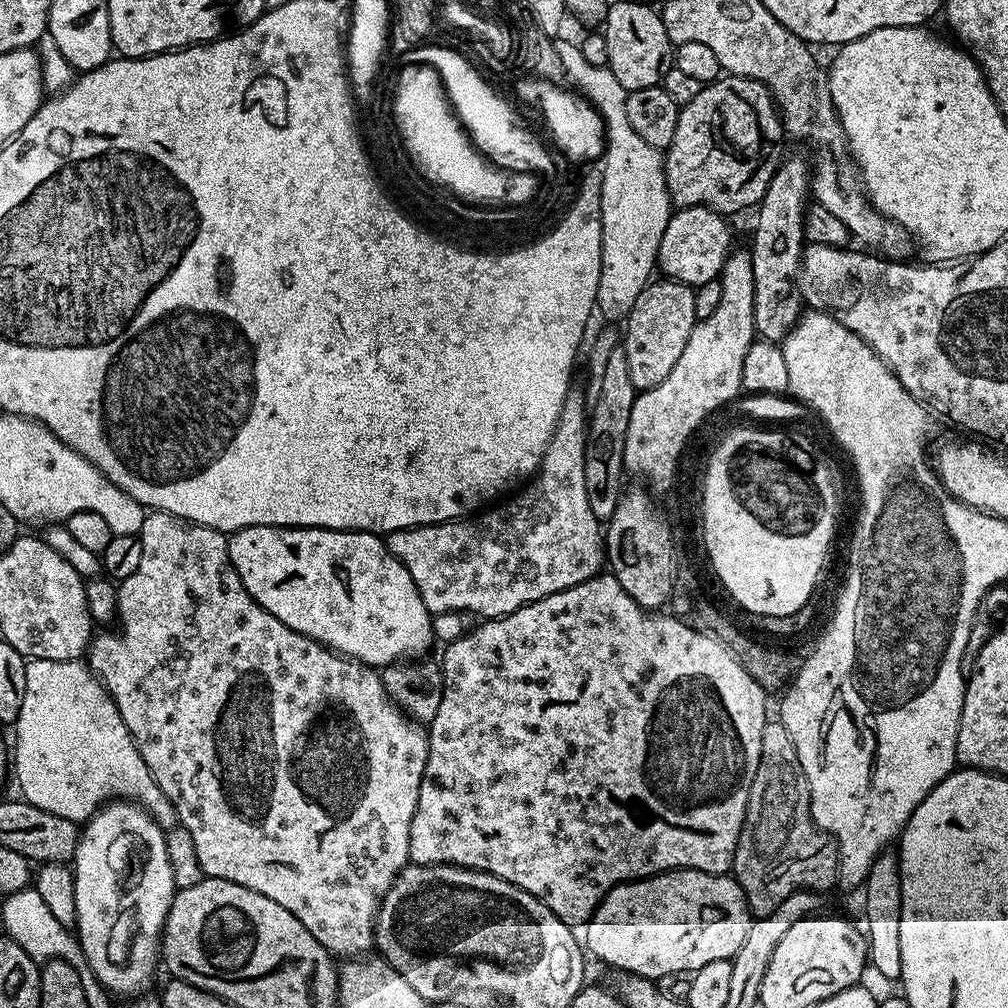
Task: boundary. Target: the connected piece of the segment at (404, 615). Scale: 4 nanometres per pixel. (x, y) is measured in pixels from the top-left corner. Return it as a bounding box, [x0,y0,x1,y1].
[228,524,433,670]

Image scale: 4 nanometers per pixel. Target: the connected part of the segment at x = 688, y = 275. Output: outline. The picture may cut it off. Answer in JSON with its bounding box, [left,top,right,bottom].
[656,204,734,290]

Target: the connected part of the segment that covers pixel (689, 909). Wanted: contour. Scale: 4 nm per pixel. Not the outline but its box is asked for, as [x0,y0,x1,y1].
[582,868,752,982]

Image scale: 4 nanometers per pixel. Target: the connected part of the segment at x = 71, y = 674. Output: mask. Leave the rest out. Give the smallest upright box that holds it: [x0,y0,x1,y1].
[14,659,177,826]

